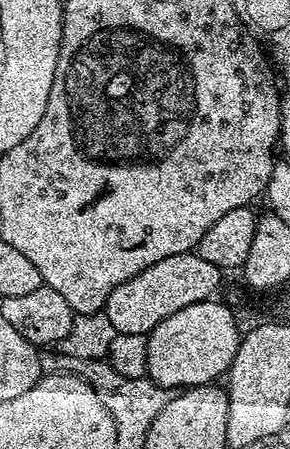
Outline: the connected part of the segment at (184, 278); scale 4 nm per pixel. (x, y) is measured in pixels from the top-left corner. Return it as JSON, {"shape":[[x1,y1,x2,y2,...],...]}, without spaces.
{"shape":[[198,252,165,256,165,260,157,260,145,272,137,272,125,284,117,284,113,292,109,292,109,300,105,313,109,324,113,324,116,334,150,334,161,320,173,316,173,312,181,312,181,308,189,308,189,304,205,302,216,297,219,290,221,272,209,260,201,260]]}

